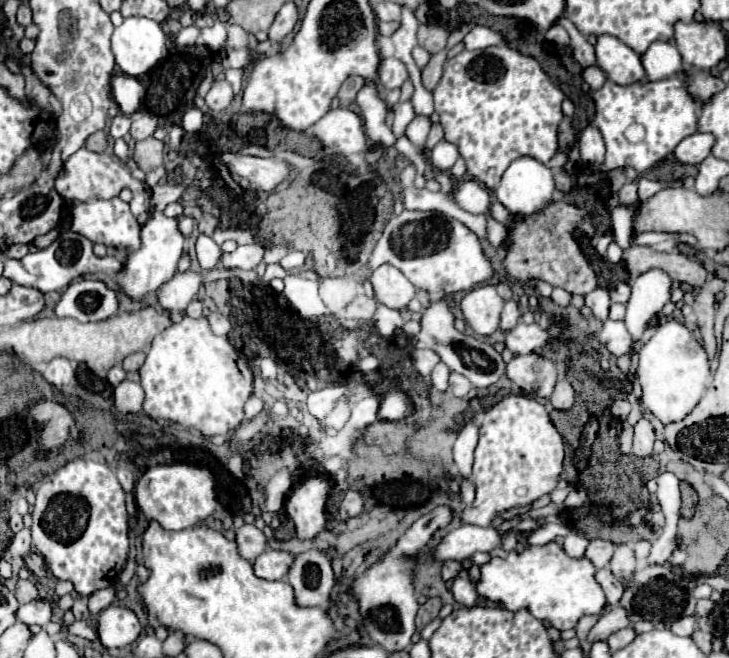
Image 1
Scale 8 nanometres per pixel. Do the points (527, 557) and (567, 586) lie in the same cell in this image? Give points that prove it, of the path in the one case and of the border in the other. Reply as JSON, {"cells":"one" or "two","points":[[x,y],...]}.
{"cells":"one","points":[[545,579]]}

